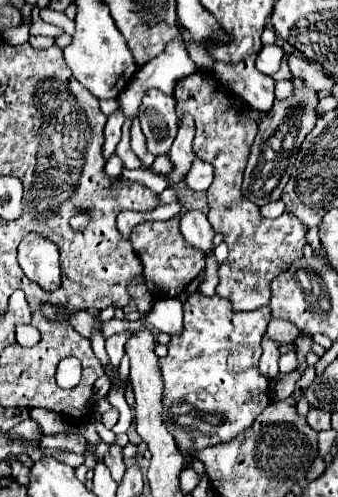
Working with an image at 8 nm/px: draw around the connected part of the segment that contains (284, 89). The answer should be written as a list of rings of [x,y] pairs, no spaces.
[[[278,81],[275,83],[274,94],[277,99],[287,99],[293,94],[293,83],[291,81]]]

